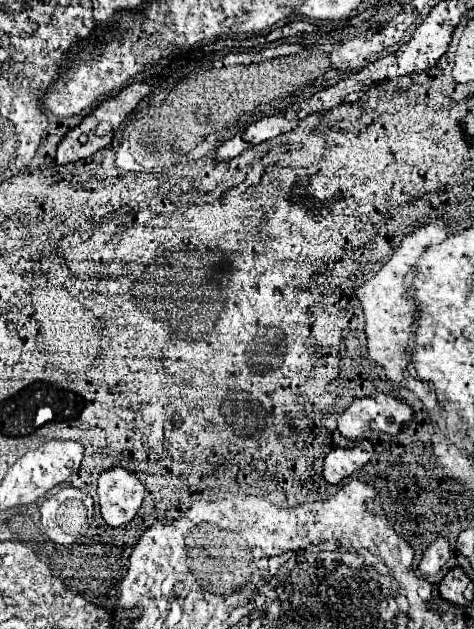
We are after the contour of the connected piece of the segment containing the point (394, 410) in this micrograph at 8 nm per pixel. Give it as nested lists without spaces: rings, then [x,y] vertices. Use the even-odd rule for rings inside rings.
[[[376,392],[352,402],[350,408],[338,418],[338,430],[350,440],[360,438],[368,430],[400,434],[412,416],[414,410],[408,404]]]

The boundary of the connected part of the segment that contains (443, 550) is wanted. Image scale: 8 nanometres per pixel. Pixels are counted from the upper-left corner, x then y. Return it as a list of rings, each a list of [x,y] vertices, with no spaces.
[[[438,536],[438,538],[426,548],[424,558],[422,558],[422,562],[420,562],[418,568],[420,568],[420,572],[422,572],[424,576],[428,576],[428,574],[436,574],[436,572],[446,564],[448,558],[450,558],[448,540],[442,538],[442,536]]]

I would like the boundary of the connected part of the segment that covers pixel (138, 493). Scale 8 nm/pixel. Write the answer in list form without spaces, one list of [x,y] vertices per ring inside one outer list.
[[[108,468],[98,478],[100,512],[106,524],[118,528],[130,522],[146,494],[144,482],[126,468]]]

